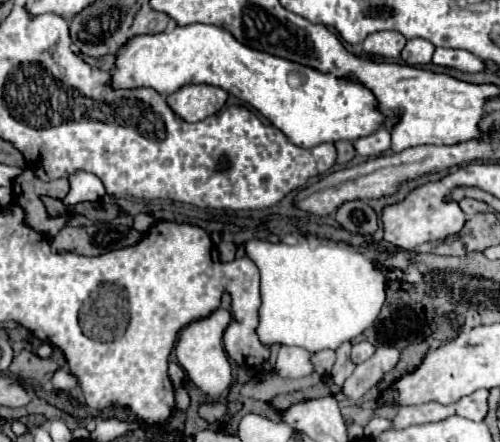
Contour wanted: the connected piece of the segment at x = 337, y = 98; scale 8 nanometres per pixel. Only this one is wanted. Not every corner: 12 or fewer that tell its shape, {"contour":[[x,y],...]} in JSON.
{"contour":[[217,25],[135,35],[109,87],[207,83],[299,147],[383,121],[361,83],[255,51]]}

